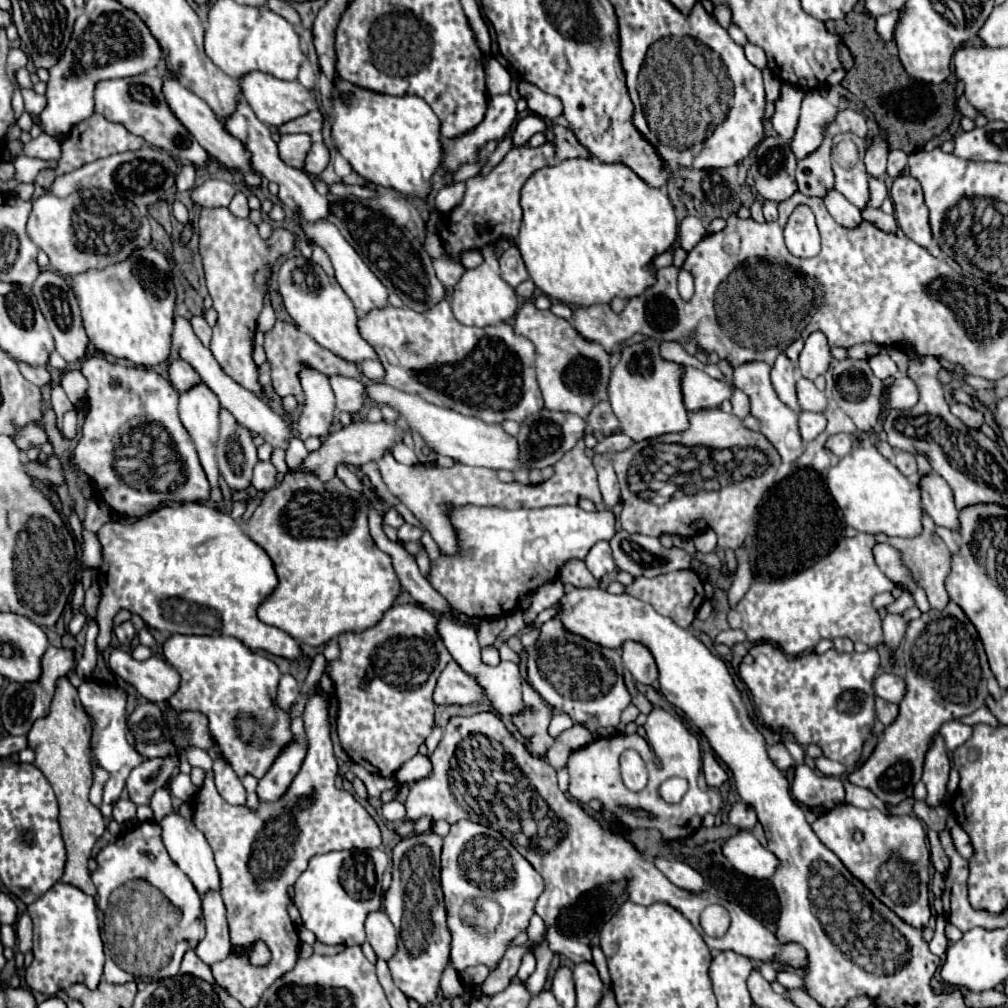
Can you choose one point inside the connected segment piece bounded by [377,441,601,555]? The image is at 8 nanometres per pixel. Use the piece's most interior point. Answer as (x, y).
(429, 493)

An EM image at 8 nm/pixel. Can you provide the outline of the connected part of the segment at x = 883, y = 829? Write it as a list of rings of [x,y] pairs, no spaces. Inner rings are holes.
[[[841,803],[813,823],[815,835],[825,847],[829,847],[843,865],[861,879],[877,899],[891,907],[905,923],[913,927],[925,927],[931,917],[929,881],[931,881],[931,855],[925,847],[925,829],[913,815],[885,815],[879,809],[859,809],[849,803]],[[853,831],[863,831],[863,841],[853,841]]]

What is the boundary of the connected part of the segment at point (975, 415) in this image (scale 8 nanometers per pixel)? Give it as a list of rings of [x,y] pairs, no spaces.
[[[963,405],[963,417],[959,417],[969,429],[979,429],[983,425],[983,413],[975,407],[969,407],[969,405]]]

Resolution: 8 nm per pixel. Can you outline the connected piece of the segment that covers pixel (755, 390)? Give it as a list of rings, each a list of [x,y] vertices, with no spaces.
[[[749,361],[749,363],[743,363],[739,367],[733,369],[733,383],[737,389],[741,389],[747,397],[749,397],[749,403],[751,403],[751,415],[759,419],[761,423],[761,433],[767,437],[767,441],[777,449],[777,453],[781,455],[781,459],[785,463],[791,463],[795,459],[801,457],[801,453],[805,451],[805,445],[803,445],[803,439],[799,435],[799,427],[797,427],[797,419],[799,419],[799,413],[795,413],[793,409],[789,409],[775,393],[773,385],[771,385],[771,379],[769,379],[769,371],[771,367],[763,361]]]

